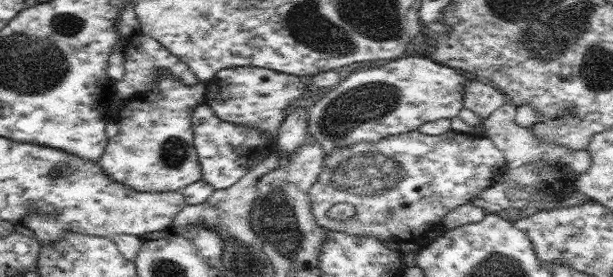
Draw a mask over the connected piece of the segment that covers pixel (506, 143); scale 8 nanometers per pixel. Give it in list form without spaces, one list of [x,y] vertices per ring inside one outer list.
[[[508,102],[500,106],[493,114],[490,114],[488,118],[481,122],[484,129],[486,129],[486,137],[498,150],[503,152],[506,168],[518,169],[523,165],[541,160],[542,162],[557,164],[560,167],[569,166],[576,176],[588,173],[588,169],[592,165],[588,150],[569,150],[564,145],[560,145],[560,143],[544,143],[544,141],[534,137],[532,127],[520,127],[517,117],[518,106]]]

